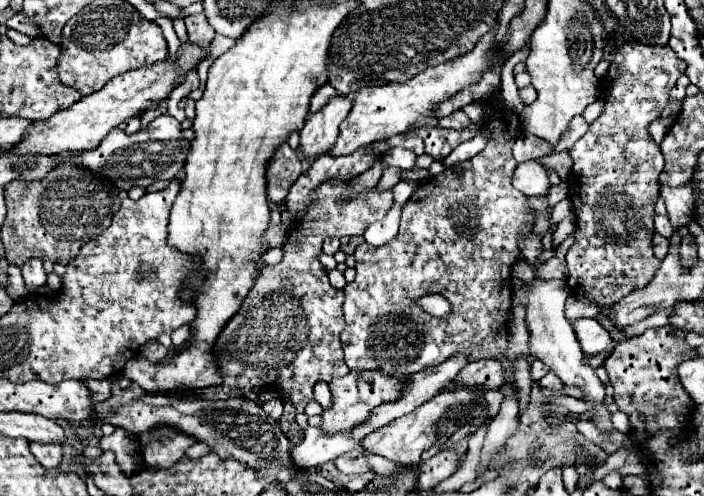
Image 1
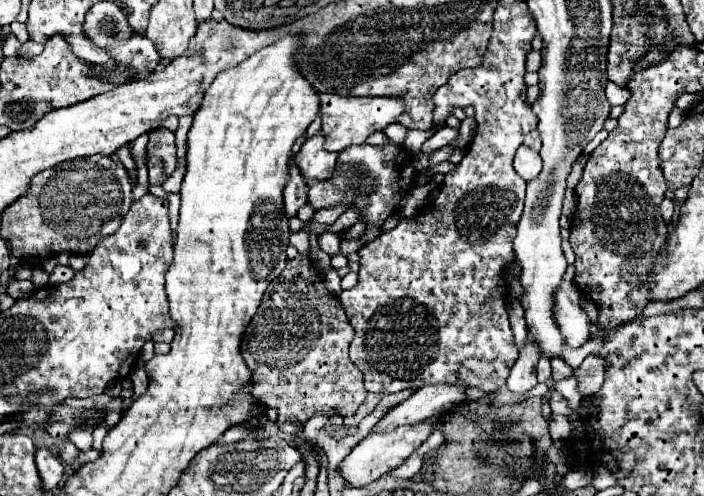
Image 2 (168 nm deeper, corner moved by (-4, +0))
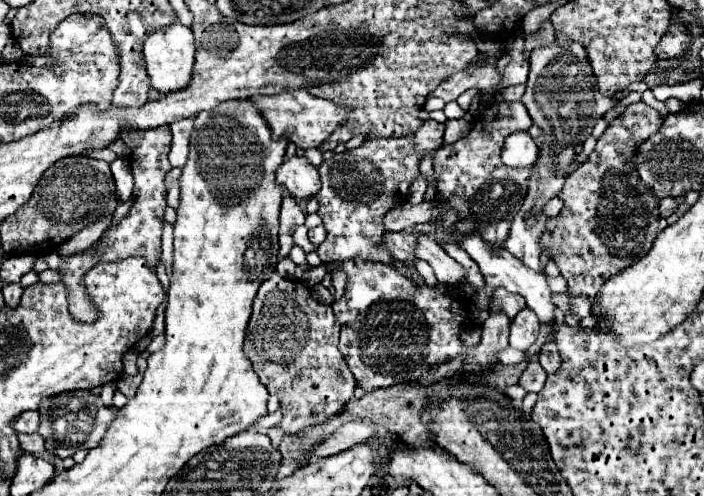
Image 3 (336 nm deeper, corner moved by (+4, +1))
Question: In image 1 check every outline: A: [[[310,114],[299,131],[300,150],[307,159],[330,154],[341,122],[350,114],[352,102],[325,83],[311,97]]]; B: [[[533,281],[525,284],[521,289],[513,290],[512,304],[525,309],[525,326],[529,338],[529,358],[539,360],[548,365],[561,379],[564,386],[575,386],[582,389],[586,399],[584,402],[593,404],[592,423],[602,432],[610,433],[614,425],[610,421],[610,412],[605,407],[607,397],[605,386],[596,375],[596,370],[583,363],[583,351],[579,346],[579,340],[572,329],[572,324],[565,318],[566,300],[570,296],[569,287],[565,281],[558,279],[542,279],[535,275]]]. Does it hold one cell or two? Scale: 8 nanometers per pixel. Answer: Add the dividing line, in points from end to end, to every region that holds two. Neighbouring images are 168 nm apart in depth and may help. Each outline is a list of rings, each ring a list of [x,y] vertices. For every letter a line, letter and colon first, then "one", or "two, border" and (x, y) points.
A: two, border (337, 94), (319, 110), (310, 114)
B: one

